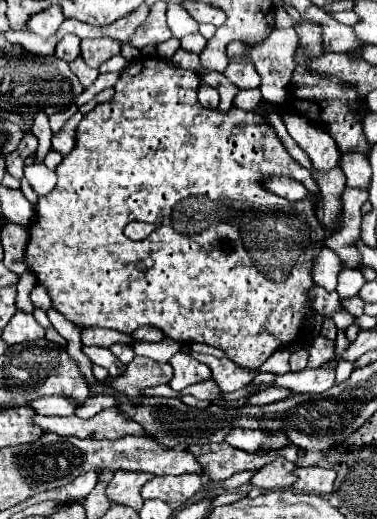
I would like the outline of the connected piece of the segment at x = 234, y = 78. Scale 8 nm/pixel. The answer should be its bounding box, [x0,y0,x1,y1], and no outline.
[223,64,261,90]

